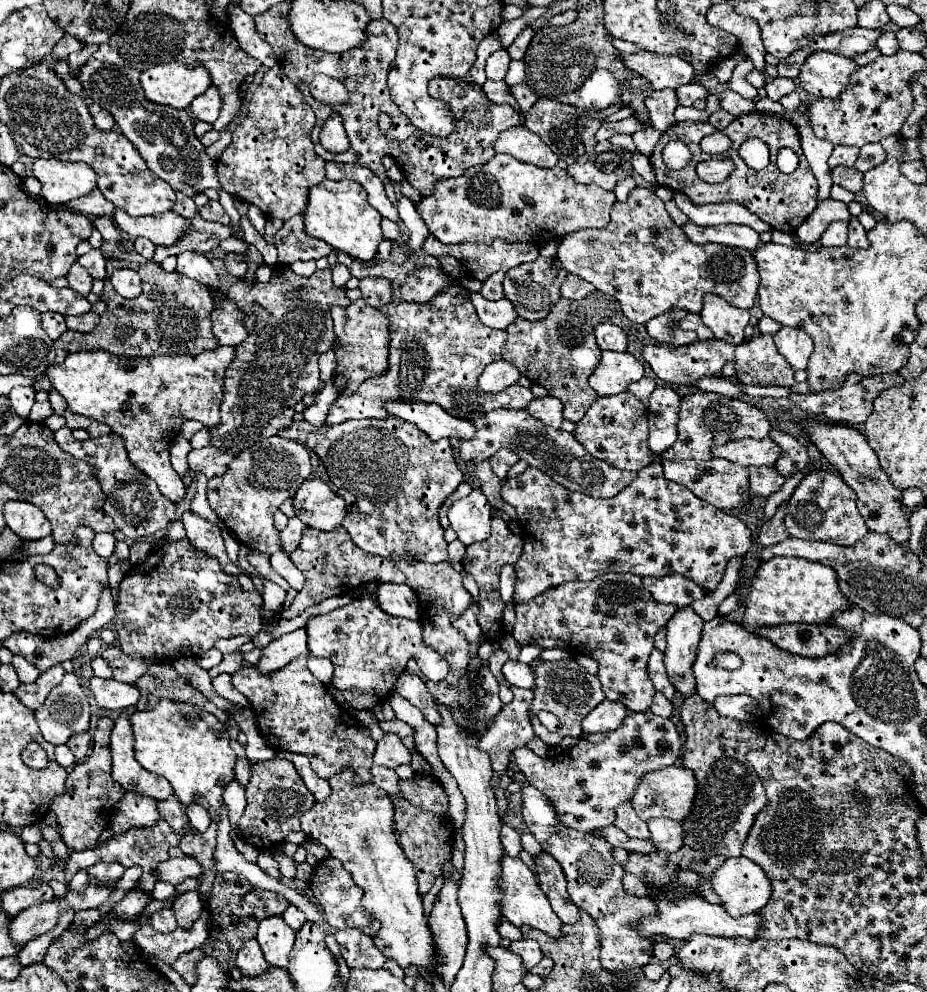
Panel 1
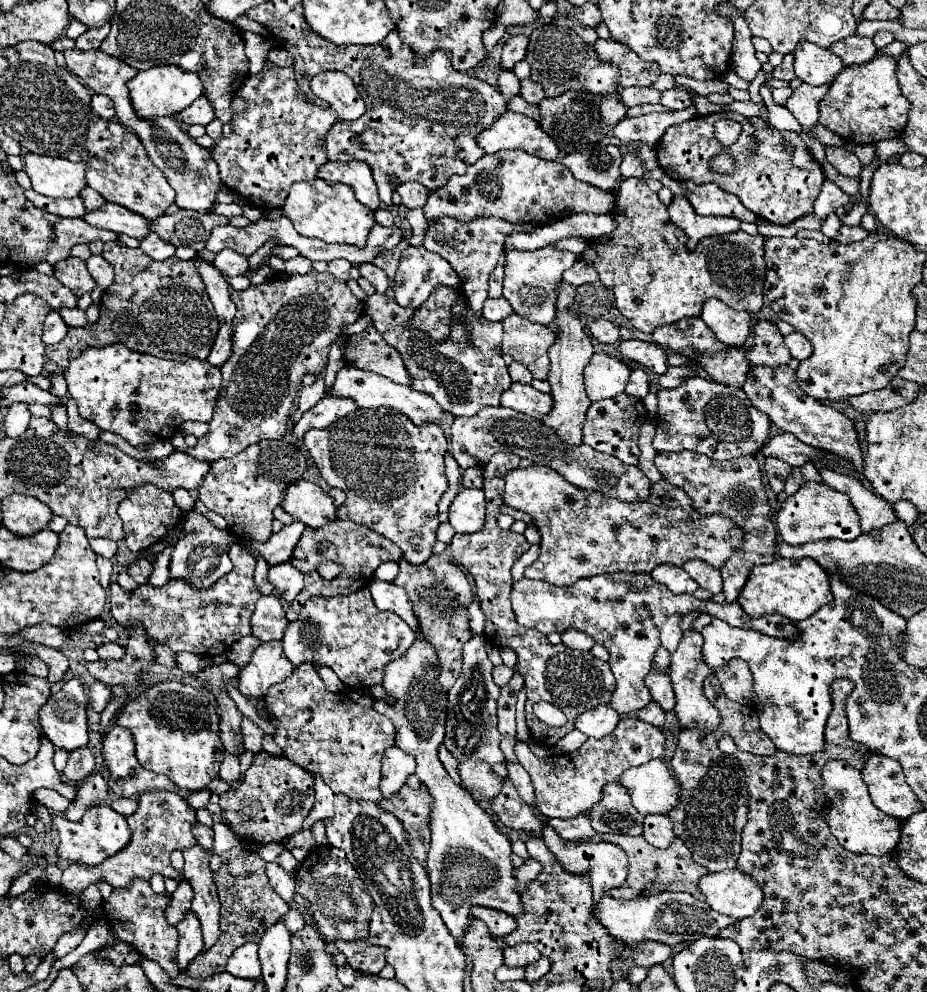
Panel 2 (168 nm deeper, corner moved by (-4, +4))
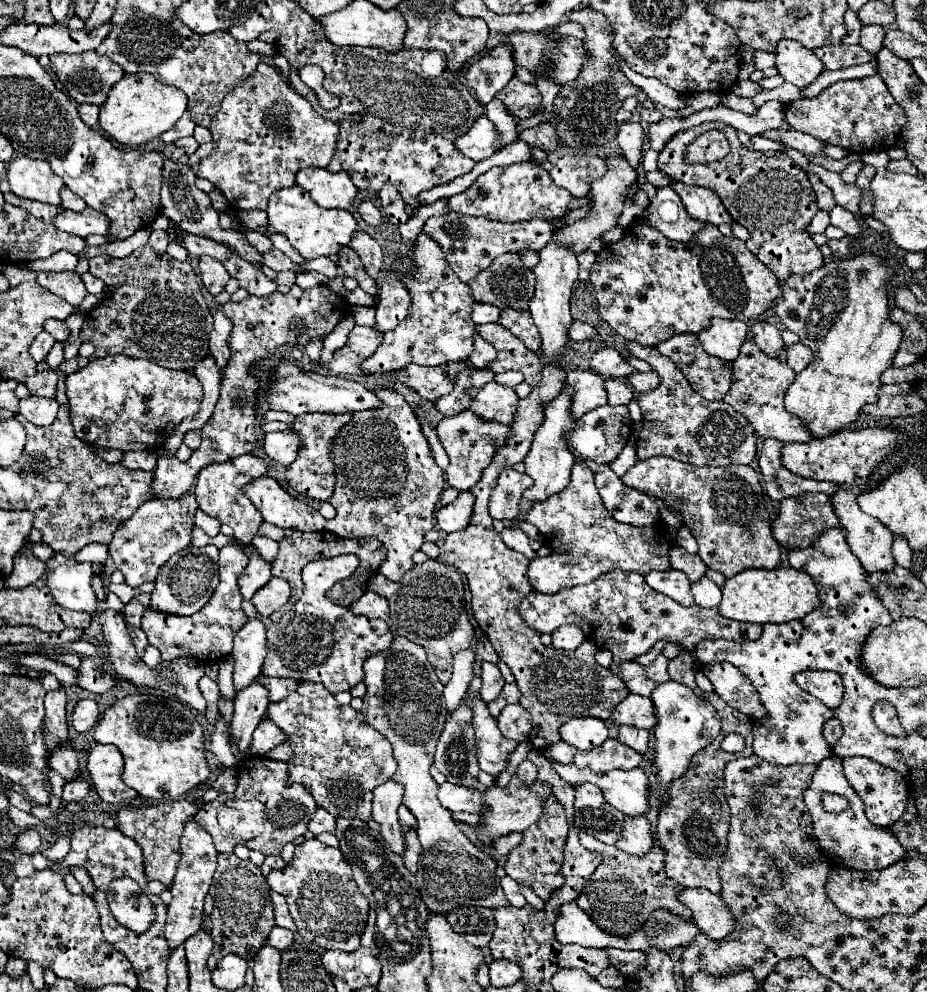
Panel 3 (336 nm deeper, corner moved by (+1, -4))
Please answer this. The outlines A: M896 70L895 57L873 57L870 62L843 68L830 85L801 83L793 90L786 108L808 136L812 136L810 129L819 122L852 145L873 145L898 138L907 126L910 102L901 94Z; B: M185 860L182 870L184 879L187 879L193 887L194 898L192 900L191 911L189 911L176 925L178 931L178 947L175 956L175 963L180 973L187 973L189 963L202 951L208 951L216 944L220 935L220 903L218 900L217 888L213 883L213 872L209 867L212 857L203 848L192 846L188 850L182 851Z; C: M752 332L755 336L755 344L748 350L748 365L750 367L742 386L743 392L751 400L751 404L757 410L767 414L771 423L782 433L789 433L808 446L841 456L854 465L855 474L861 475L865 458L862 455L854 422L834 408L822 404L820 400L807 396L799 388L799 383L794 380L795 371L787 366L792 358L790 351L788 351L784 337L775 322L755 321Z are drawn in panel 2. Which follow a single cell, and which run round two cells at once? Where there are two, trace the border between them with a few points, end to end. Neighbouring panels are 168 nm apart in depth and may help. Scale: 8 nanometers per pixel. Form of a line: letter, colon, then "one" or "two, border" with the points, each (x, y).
A: two, border (828, 85), (827, 91), (818, 102), (818, 121)
B: two, border (192, 910), (199, 922), (203, 950)
C: two, border (786, 364), (781, 363), (768, 366), (759, 363), (750, 365)

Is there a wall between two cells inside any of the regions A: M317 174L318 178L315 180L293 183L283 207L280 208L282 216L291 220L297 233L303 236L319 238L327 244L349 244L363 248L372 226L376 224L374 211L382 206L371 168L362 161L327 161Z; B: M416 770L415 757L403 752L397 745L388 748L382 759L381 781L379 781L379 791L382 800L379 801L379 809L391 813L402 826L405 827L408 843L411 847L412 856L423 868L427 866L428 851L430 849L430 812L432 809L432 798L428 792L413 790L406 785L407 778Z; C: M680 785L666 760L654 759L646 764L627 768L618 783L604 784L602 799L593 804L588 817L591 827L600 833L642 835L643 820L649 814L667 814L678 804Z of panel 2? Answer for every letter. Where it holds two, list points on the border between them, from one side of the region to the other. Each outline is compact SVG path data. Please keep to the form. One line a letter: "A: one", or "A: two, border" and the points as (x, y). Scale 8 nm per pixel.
A: two, border (318, 177), (326, 183), (348, 185), (361, 203), (374, 210)
B: two, border (405, 785), (393, 796), (382, 799)
C: two, border (617, 783), (628, 793), (630, 803), (644, 816)

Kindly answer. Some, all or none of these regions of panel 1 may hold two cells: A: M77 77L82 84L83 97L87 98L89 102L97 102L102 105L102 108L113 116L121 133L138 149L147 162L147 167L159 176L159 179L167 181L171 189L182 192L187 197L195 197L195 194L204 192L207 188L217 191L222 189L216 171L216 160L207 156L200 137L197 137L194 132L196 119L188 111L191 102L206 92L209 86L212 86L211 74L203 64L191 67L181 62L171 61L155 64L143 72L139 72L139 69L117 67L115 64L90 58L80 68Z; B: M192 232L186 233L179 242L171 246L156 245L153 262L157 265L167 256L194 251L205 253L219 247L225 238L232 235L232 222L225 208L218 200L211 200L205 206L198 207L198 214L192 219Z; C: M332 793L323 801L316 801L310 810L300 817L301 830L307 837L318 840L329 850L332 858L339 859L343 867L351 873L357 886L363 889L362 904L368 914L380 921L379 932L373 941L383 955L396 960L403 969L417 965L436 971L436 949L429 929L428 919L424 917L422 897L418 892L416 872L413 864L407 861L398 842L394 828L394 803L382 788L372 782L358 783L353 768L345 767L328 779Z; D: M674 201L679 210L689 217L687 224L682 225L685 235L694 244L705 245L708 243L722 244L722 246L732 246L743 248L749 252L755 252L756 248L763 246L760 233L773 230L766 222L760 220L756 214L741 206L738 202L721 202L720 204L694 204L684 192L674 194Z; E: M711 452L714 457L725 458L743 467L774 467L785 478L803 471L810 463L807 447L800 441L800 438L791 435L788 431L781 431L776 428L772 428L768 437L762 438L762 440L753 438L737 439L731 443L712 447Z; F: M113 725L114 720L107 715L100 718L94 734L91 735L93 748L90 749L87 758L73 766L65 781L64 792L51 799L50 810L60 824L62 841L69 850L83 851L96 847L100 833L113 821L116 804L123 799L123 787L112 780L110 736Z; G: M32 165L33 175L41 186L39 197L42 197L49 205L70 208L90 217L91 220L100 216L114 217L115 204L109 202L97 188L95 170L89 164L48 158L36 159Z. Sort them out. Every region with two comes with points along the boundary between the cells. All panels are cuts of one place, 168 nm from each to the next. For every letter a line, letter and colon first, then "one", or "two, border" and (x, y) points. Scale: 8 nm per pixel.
A: two, border (141, 72), (139, 83), (147, 99), (167, 106), (187, 109)
B: two, border (197, 214), (200, 214), (205, 219), (219, 221), (231, 226)
C: one
D: two, border (689, 221), (703, 227), (727, 223), (742, 224), (748, 225), (760, 232)
E: two, border (767, 437), (780, 449), (774, 466)
F: one
G: two, border (96, 188), (78, 198), (72, 199), (67, 206)

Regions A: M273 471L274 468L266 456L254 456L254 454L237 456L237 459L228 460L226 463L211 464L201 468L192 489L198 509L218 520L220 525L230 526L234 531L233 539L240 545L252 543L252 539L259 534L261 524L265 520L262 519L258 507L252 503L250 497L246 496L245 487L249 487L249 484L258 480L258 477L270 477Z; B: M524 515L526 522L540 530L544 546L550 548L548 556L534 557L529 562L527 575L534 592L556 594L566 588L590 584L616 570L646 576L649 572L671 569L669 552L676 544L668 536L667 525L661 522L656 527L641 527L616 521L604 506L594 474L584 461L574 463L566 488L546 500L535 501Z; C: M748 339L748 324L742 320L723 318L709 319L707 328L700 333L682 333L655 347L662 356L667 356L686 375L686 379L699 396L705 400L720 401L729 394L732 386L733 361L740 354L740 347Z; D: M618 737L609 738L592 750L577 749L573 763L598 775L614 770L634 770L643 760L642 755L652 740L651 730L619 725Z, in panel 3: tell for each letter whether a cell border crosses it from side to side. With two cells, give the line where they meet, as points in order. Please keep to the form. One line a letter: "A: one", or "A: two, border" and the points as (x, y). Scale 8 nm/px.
A: one
B: one
C: two, border (697, 335), (701, 346), (708, 353), (732, 361)
D: two, border (617, 738), (630, 746), (642, 753)

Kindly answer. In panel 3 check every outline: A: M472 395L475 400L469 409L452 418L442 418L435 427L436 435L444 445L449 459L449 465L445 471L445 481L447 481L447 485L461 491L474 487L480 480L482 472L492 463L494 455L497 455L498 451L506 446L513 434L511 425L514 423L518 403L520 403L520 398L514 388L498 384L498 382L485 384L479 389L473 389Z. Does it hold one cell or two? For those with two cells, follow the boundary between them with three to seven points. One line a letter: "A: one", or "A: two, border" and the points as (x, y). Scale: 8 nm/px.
A: two, border (468, 409), (471, 409), (485, 419), (500, 421), (510, 425)

